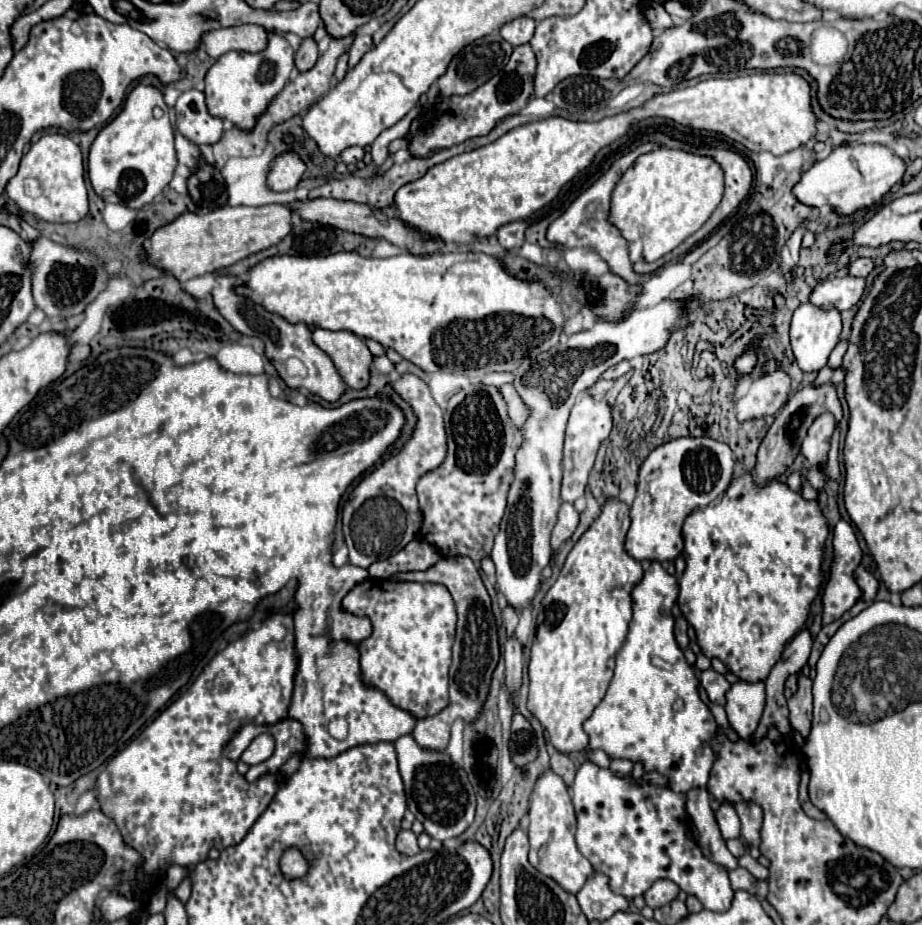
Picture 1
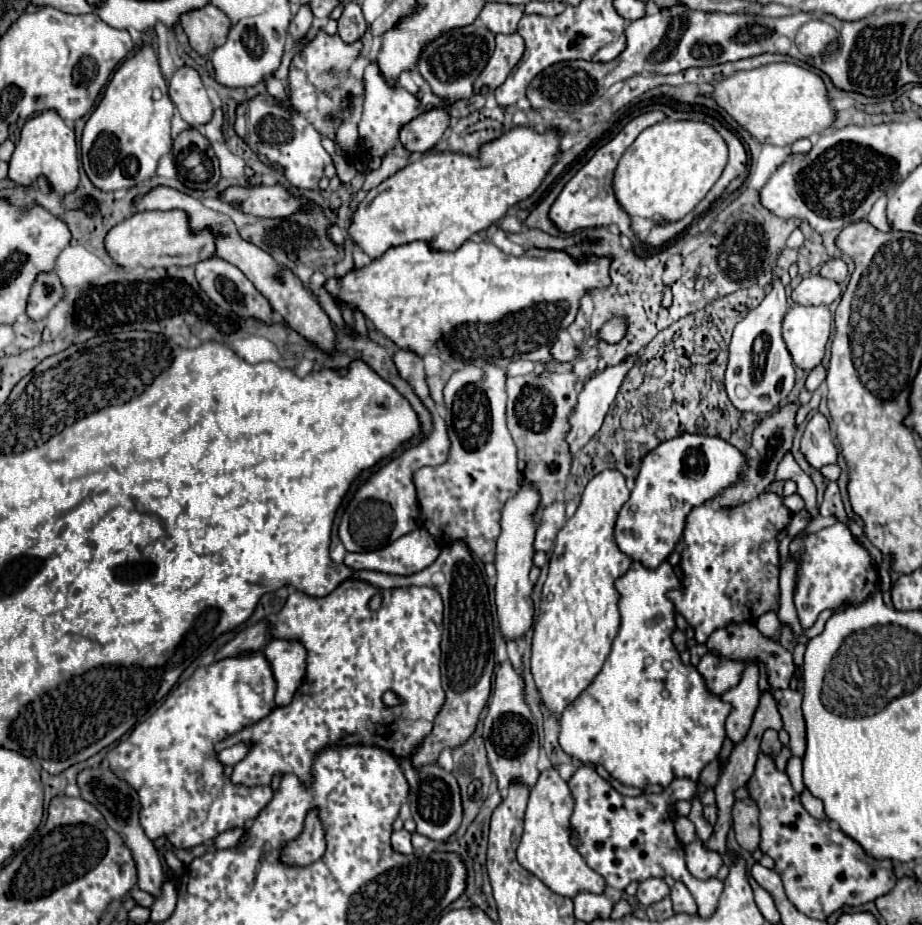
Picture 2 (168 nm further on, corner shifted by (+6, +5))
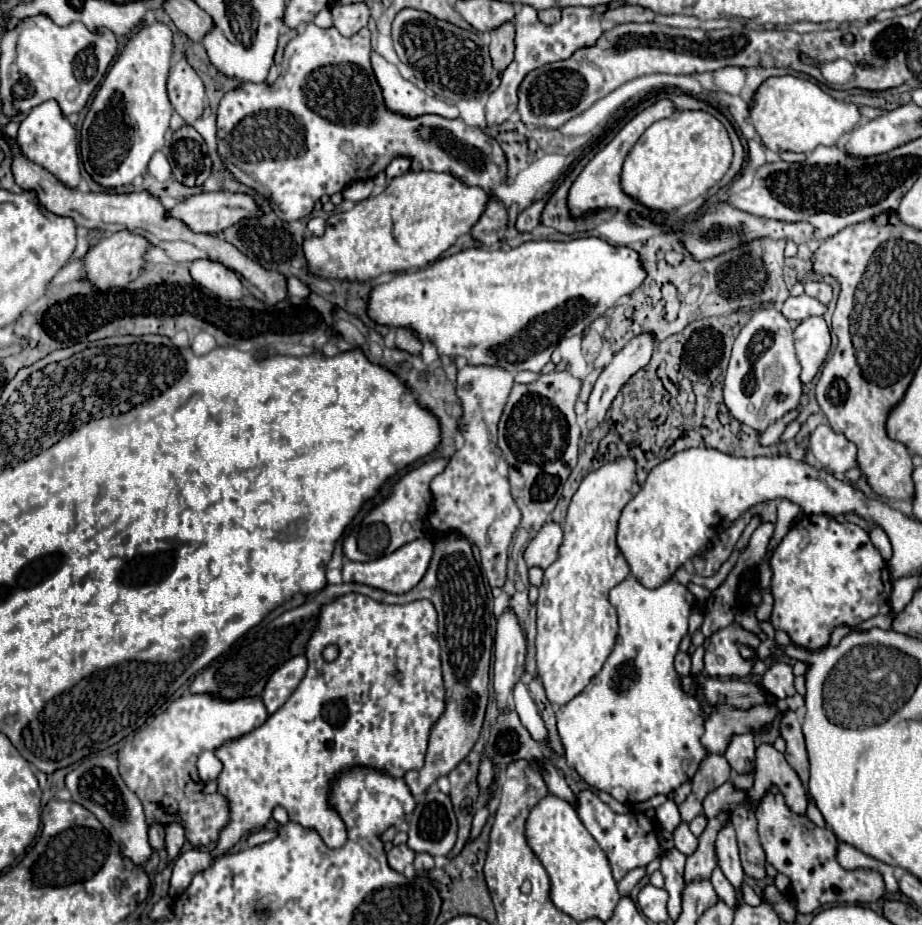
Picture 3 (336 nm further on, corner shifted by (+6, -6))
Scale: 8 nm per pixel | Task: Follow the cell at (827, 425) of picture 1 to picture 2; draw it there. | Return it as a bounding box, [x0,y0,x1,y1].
[801,411,837,469]

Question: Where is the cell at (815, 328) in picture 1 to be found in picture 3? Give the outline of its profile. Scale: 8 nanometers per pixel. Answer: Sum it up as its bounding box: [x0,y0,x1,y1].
[795,316,831,384]

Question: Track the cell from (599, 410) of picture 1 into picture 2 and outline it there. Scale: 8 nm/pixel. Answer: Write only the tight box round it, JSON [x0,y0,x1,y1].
[565,359,633,457]

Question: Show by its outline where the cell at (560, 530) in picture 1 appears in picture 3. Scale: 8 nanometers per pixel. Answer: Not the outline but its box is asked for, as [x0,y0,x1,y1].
[525,522,563,570]

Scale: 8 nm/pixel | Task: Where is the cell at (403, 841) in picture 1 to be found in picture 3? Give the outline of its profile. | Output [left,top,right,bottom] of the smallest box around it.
[387,844,415,874]

